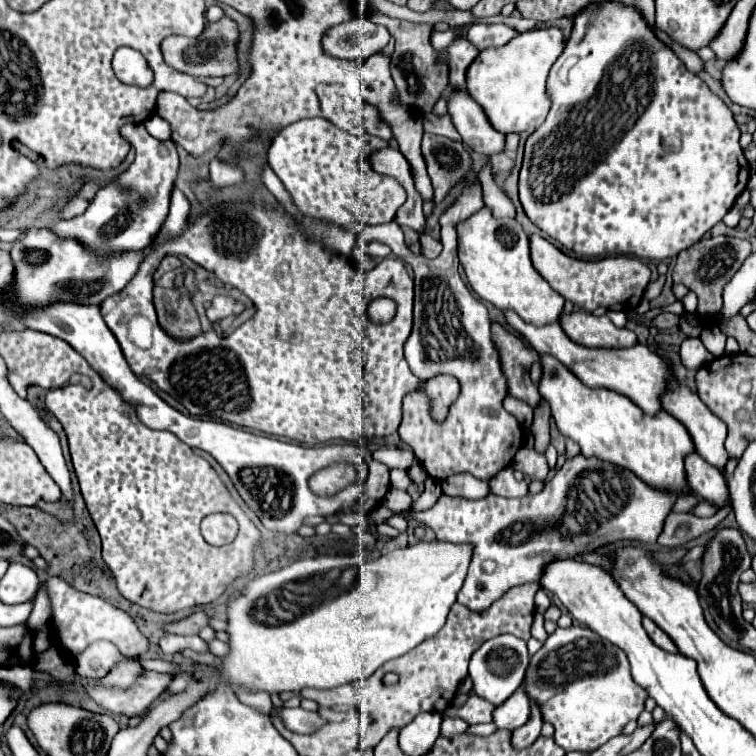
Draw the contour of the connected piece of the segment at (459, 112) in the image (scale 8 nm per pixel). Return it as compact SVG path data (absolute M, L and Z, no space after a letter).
M449 89L449 95L449 115L463 137L463 145L485 157L501 153L505 149L505 133L489 123L483 107L467 93L453 93Z

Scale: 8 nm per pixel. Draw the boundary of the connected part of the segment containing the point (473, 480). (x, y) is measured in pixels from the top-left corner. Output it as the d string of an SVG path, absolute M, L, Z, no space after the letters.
M457 473L447 477L443 483L443 493L451 497L465 497L465 499L483 499L489 495L489 483L481 481L469 473Z

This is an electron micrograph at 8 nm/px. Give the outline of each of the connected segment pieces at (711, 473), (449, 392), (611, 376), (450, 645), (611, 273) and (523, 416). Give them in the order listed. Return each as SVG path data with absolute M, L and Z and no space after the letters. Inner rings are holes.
M693 451L685 457L685 475L689 489L695 495L717 507L723 507L727 503L729 489L723 479L723 473L717 467L709 465L699 453Z
M439 375L425 383L425 391L433 399L433 417L437 417L437 421L441 421L441 417L445 417L445 409L457 399L459 385L457 385L455 377Z
M505 309L503 311L505 321L525 337L525 341L529 341L529 345L537 351L537 353L549 353L553 357L557 357L563 365L567 365L569 371L573 371L585 385L589 387L605 387L617 393L627 395L633 403L637 403L647 415L655 415L657 411L661 411L661 401L659 395L665 391L665 379L671 371L671 365L659 357L657 353L653 353L647 345L633 345L633 347L621 347L621 349L591 349L591 347L583 347L575 341L571 341L565 331L559 327L559 323L547 323L547 325L531 325L525 323L515 311Z
M539 583L517 585L517 589L509 589L509 593L505 593L505 597L493 603L491 609L485 613L473 613L463 605L453 605L445 627L437 635L425 639L421 645L417 645L403 657L387 661L381 669L377 669L377 673L373 673L373 677L331 691L305 689L301 697L319 703L319 707L353 705L359 711L367 711L371 723L367 725L367 733L361 737L361 745L375 749L389 729L405 727L415 719L415 715L425 711L443 713L445 709L449 709L453 705L459 683L467 677L467 663L475 653L475 649L481 647L481 643L493 639L493 635L503 635L503 633L511 633L527 641L531 637L531 623L533 623L531 613L535 613L535 593L539 589L541 589ZM385 673L397 673L399 681L395 685L385 685L383 683Z
M531 235L531 259L537 271L547 279L547 283L583 311L605 307L627 313L631 309L637 309L651 275L649 267L635 257L605 257L599 261L573 259L539 235Z
M505 397L505 409L523 425L529 427L533 423L533 413L529 409L529 405L525 405L525 401L517 401L515 397Z

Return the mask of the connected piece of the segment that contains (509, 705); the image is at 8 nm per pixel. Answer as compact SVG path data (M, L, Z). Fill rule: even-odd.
M520 686L517 693L513 693L503 705L495 707L493 717L495 717L495 723L499 725L499 729L509 729L509 731L513 731L529 721L531 705L529 705L529 699L525 697L523 686Z

